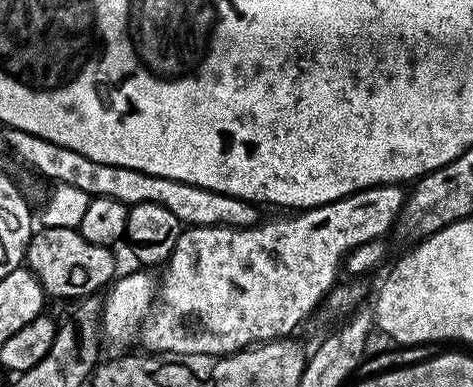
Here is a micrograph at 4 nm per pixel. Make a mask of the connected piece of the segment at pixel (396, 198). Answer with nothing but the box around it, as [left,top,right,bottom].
[137,183,405,357]

